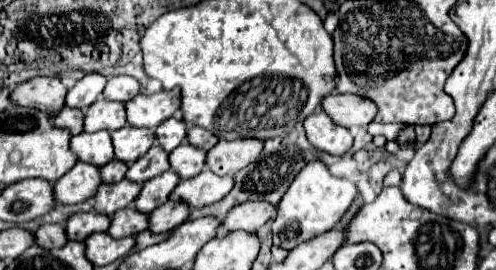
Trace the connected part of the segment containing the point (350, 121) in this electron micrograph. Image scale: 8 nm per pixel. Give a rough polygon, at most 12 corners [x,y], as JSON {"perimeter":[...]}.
{"perimeter":[[331,93],[321,107],[341,127],[365,127],[377,105]]}

